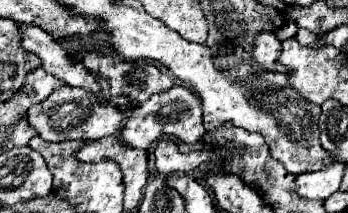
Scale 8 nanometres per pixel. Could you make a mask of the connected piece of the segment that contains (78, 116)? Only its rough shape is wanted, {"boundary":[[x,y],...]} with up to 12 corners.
{"boundary":[[65,84],[29,108],[47,142],[115,134],[123,112]]}

